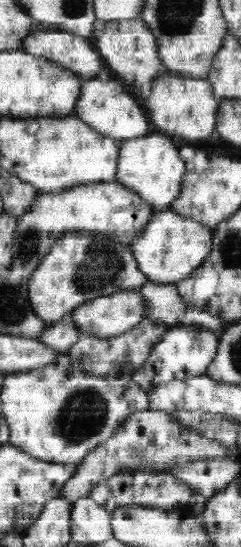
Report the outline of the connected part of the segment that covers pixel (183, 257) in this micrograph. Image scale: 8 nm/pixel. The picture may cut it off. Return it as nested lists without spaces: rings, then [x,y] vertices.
[[[167,208],[150,218],[149,224],[143,228],[143,234],[134,240],[130,249],[135,260],[138,261],[138,267],[146,273],[149,283],[169,284],[187,278],[196,268],[199,268],[206,256],[210,254],[213,243],[213,228],[199,224],[191,217],[181,216]]]

